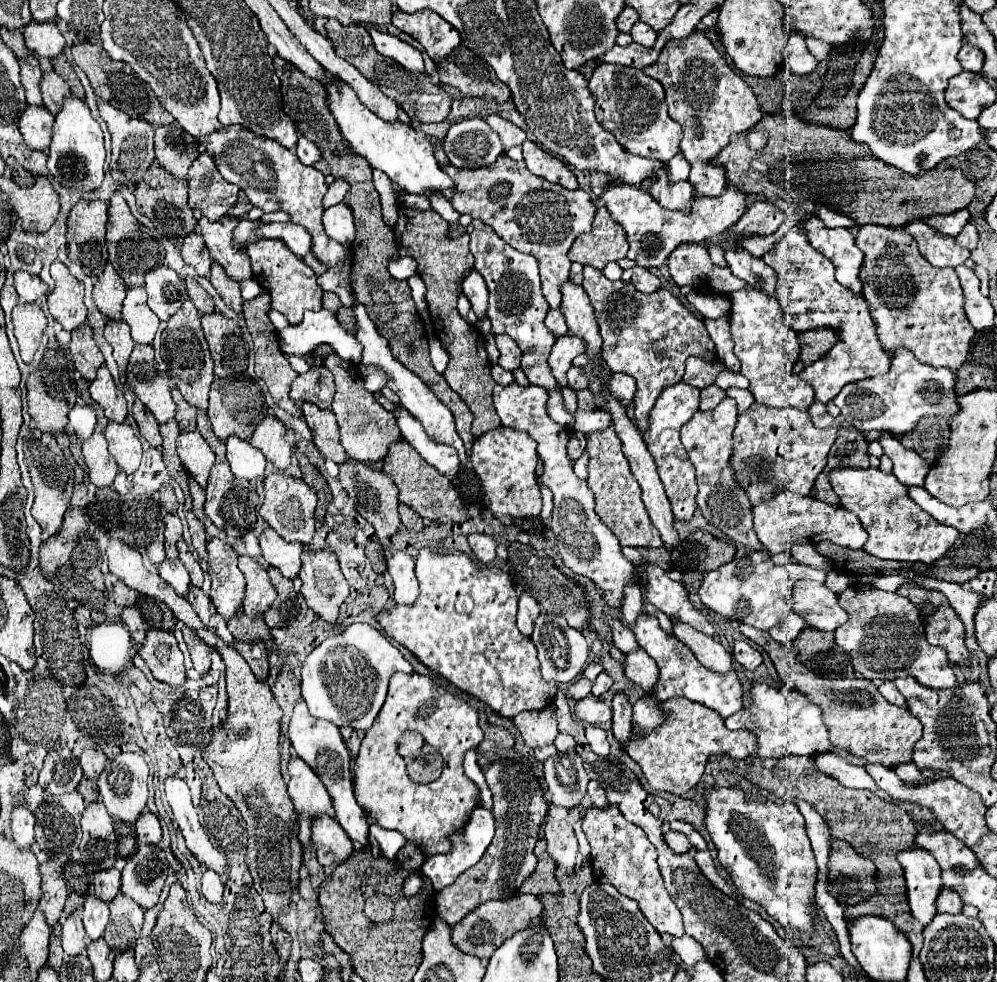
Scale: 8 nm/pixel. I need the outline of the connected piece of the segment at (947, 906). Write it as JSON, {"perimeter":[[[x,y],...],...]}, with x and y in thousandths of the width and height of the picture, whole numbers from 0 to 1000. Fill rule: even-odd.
{"perimeter":[[[945,903],[943,911],[939,915],[939,926],[941,926],[941,930],[961,932],[961,930],[965,930],[965,915],[963,915],[963,911],[959,911],[959,907],[951,907],[949,903]]]}

